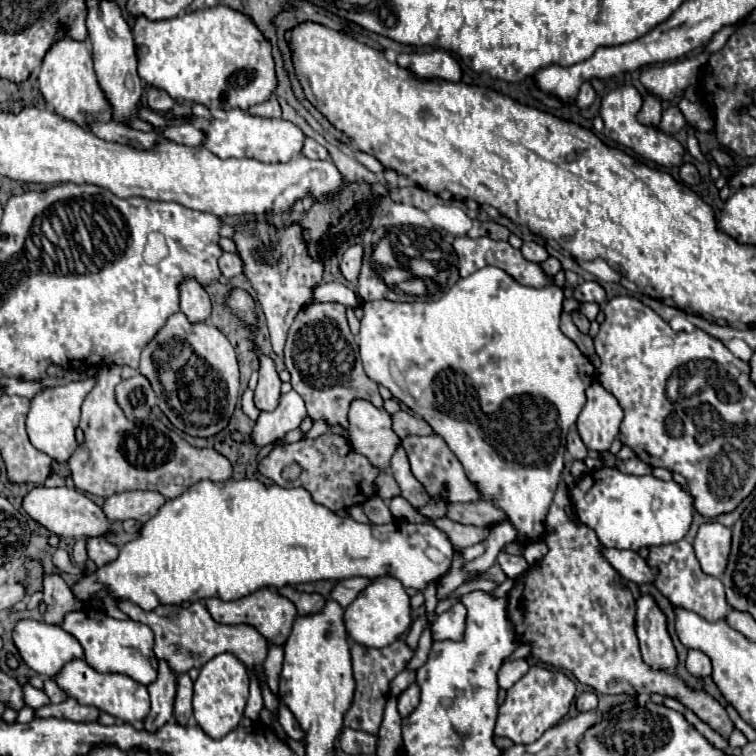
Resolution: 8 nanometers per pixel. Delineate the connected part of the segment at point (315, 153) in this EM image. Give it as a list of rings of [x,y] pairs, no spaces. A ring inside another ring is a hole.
[[[307,138],[305,148],[303,148],[303,154],[305,154],[307,158],[319,158],[319,160],[327,160],[327,158],[329,158],[327,148],[323,148],[321,144],[317,144],[313,138]]]

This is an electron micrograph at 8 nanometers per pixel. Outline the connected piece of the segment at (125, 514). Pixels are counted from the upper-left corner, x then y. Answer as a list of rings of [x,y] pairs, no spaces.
[[[131,490],[131,492],[121,492],[105,498],[103,502],[103,512],[107,520],[137,520],[145,522],[157,514],[157,508],[165,504],[165,496],[159,492],[141,492],[141,490]]]

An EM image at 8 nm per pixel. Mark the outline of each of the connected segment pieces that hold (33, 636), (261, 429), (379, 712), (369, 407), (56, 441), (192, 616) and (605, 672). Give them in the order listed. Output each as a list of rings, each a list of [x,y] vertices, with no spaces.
[[[19,620],[15,624],[15,630],[13,630],[13,642],[19,650],[19,656],[23,658],[23,662],[33,668],[37,674],[41,676],[55,676],[61,666],[73,658],[83,658],[83,652],[81,652],[81,644],[77,644],[77,640],[73,636],[69,636],[65,630],[53,626],[53,624],[47,624],[47,622],[37,622],[37,620]]]
[[[291,390],[289,394],[281,396],[281,402],[273,412],[259,414],[253,428],[253,442],[257,446],[267,446],[283,438],[289,430],[299,428],[305,418],[307,414],[305,414],[303,398],[295,390]]]
[[[395,640],[393,644],[385,646],[385,648],[367,648],[361,644],[351,644],[351,658],[353,658],[353,674],[355,674],[355,698],[351,708],[345,714],[345,726],[353,728],[353,730],[363,730],[369,734],[377,734],[381,720],[383,720],[383,708],[387,702],[387,694],[389,694],[389,680],[393,680],[403,668],[405,664],[411,660],[413,650],[403,642],[403,640]]]
[[[353,400],[349,408],[351,446],[381,470],[389,466],[399,446],[399,436],[391,428],[391,416],[365,400]]]
[[[93,378],[87,380],[79,380],[79,382],[69,382],[65,386],[55,386],[55,388],[45,388],[41,392],[37,392],[31,398],[31,410],[27,416],[27,436],[29,442],[49,454],[53,460],[57,462],[67,462],[69,456],[75,452],[77,448],[77,438],[75,438],[75,430],[79,426],[79,416],[81,416],[81,404],[85,400],[85,396],[91,392],[91,388],[95,386]]]
[[[119,602],[117,606],[131,620],[147,624],[153,630],[153,634],[155,634],[155,638],[153,638],[155,658],[165,660],[169,664],[169,668],[173,670],[173,674],[185,674],[191,668],[201,668],[207,660],[211,660],[213,656],[223,654],[223,652],[235,654],[247,666],[249,676],[251,676],[251,694],[247,700],[245,716],[251,720],[259,718],[259,712],[263,708],[263,688],[261,686],[267,682],[267,676],[263,672],[263,662],[267,658],[269,642],[253,626],[249,626],[249,624],[237,624],[237,626],[219,624],[209,616],[207,608],[199,602],[191,604],[189,608],[161,606],[161,608],[155,608],[153,612],[145,612],[137,604],[129,604],[129,602]]]
[[[563,480],[559,482],[559,488],[555,492],[555,498],[551,502],[549,514],[547,514],[547,528],[555,530],[551,536],[547,536],[549,552],[543,560],[533,564],[525,576],[517,580],[517,586],[507,596],[507,612],[509,620],[515,626],[517,640],[529,642],[533,646],[533,656],[539,658],[545,664],[571,670],[575,678],[587,686],[593,686],[597,692],[603,694],[651,694],[659,692],[665,696],[673,696],[681,700],[689,710],[693,710],[703,722],[707,722],[715,732],[719,732],[723,738],[729,738],[733,732],[733,722],[729,720],[725,708],[711,698],[703,690],[691,690],[685,688],[685,684],[669,672],[653,672],[643,660],[635,636],[635,600],[631,590],[625,586],[623,578],[617,574],[617,570],[601,556],[601,542],[597,540],[597,534],[579,522],[571,522],[565,514],[565,506],[569,504],[567,486]]]

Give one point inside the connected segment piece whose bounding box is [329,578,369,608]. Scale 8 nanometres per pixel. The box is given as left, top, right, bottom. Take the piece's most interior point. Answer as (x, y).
(344, 592)

